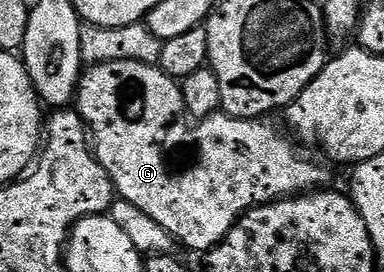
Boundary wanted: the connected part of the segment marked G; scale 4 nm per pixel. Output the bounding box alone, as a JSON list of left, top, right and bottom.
[75,61,321,253]

